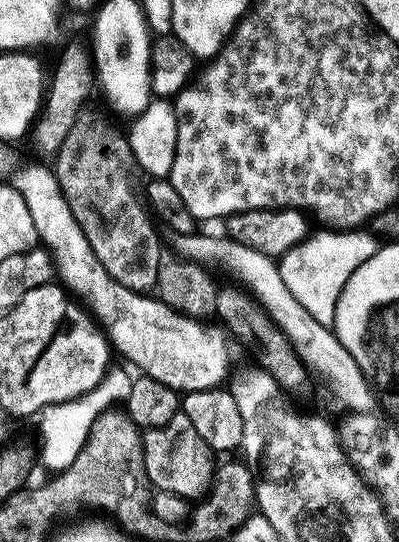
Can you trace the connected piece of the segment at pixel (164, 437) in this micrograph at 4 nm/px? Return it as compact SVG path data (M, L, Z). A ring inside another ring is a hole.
M177 414L173 421L164 427L153 427L142 432L143 436L143 468L147 470L146 482L152 483L154 490L168 491L180 495L188 501L199 501L211 489L211 481L215 476L217 463L209 444L193 429L193 421L185 414Z

